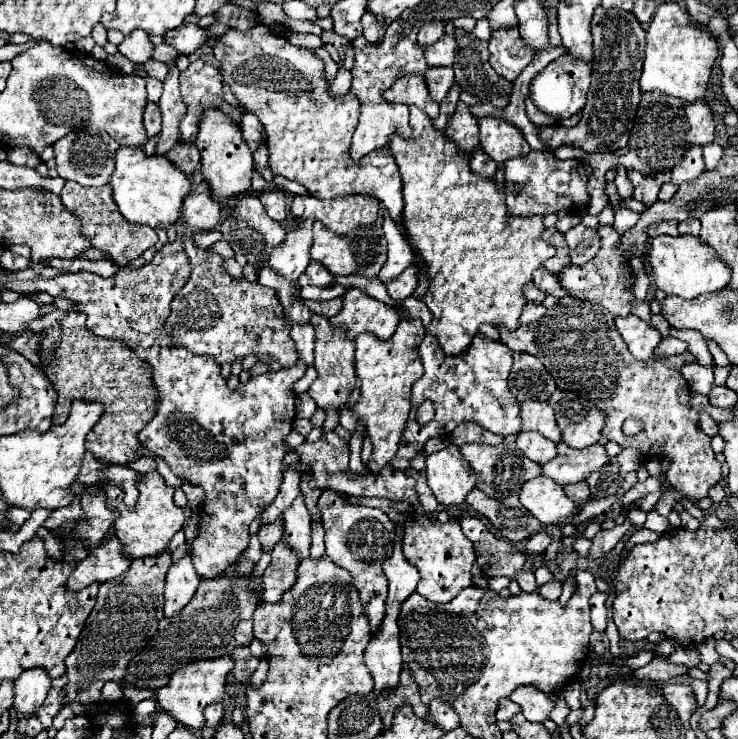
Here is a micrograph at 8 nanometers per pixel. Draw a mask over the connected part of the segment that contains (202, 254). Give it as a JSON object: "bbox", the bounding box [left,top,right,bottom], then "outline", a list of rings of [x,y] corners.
{"bbox":[163,235,297,367],"outline":[[[189,235],[183,237],[183,247],[189,257],[191,275],[185,287],[181,287],[181,291],[175,295],[171,303],[171,313],[163,325],[163,329],[175,341],[171,347],[185,347],[195,355],[207,355],[219,365],[223,363],[233,365],[235,361],[243,361],[247,355],[253,355],[257,357],[257,363],[269,365],[273,361],[279,361],[281,367],[293,367],[297,363],[297,351],[295,351],[295,343],[289,337],[291,325],[283,317],[283,307],[275,291],[259,283],[249,283],[247,279],[243,281],[231,279],[223,269],[223,257],[207,249],[199,249]]]}

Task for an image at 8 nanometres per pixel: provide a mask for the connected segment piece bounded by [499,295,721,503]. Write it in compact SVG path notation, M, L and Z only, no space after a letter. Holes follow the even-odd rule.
M569 295L559 299L557 305L549 309L537 323L521 325L515 331L499 327L499 333L501 333L501 341L511 351L523 351L541 359L545 369L557 381L559 389L589 395L591 403L597 403L597 407L605 411L605 427L601 431L603 437L619 443L621 447L633 447L641 451L645 457L669 459L667 481L673 485L673 489L681 491L693 503L697 503L699 499L705 499L709 489L721 481L721 463L715 459L715 451L711 449L711 437L705 435L699 427L699 413L691 405L689 385L681 373L683 365L695 363L695 357L689 351L685 351L685 355L667 357L667 359L651 357L649 361L637 361L629 353L621 335L617 333L613 315L609 315L605 307L599 307L595 303L585 303L581 299L571 299ZM629 417L639 419L643 423L643 431L639 435L623 433L623 423Z

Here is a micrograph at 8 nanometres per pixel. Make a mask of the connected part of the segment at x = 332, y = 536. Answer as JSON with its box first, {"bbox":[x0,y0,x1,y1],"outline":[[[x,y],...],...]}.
{"bbox":[319,489,395,633],"outline":[[[325,489],[319,497],[319,511],[323,517],[323,529],[325,529],[325,547],[327,557],[337,567],[343,567],[349,571],[353,585],[357,587],[359,599],[363,603],[365,615],[369,619],[371,631],[375,633],[377,627],[381,627],[381,619],[385,617],[385,599],[387,599],[387,579],[381,569],[385,557],[393,553],[395,543],[395,529],[391,519],[381,509],[361,507],[361,505],[349,505],[345,499],[341,499],[331,489]]]}

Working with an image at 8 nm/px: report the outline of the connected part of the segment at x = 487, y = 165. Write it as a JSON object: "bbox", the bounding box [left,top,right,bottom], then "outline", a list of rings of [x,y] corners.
{"bbox":[469,149,497,179],"outline":[[[475,149],[473,151],[473,155],[471,155],[471,159],[469,159],[469,167],[471,167],[471,171],[475,173],[475,175],[481,175],[483,179],[485,177],[493,177],[495,175],[495,171],[497,171],[497,165],[481,151],[481,149]]]}

